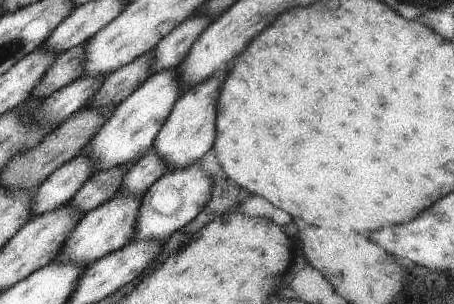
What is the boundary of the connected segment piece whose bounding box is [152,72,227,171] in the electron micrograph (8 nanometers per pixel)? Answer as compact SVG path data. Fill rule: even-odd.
M226 72L214 74L202 84L196 84L194 88L184 91L174 103L168 120L164 121L164 126L156 135L152 146L156 154L164 160L168 171L192 166L213 148L216 138L216 104L226 75Z

